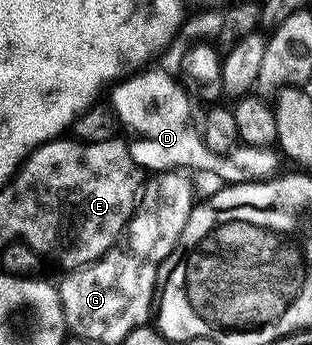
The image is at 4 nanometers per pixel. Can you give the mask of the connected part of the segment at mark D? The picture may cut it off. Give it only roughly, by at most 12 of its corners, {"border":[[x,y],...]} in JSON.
{"border":[[166,70],[109,92],[133,160],[151,174],[259,180],[280,157],[227,164],[191,125],[192,97]]}

